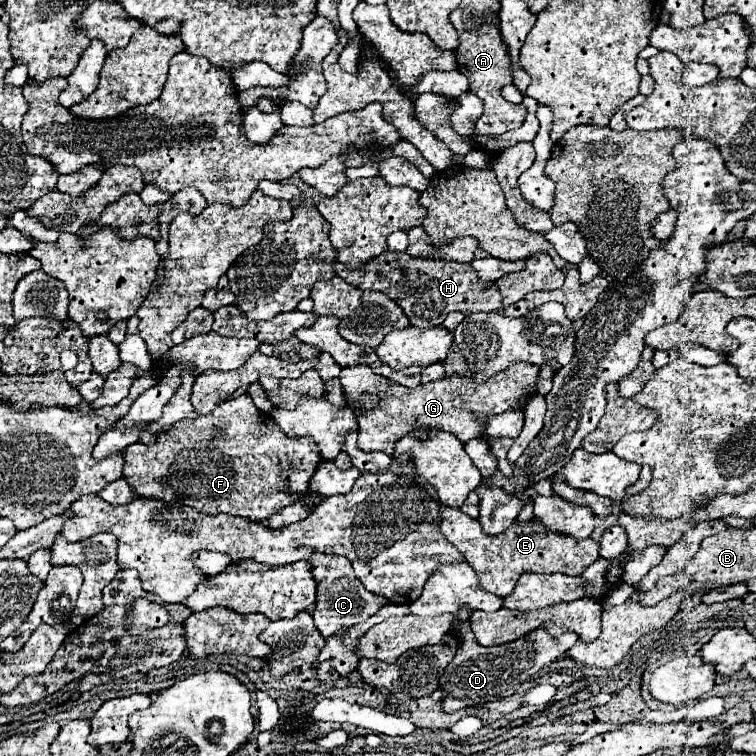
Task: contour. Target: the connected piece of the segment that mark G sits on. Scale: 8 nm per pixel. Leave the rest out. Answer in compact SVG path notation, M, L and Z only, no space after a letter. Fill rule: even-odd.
M521 362L499 372L485 384L477 384L475 380L465 376L451 376L451 378L441 378L429 384L419 384L417 388L405 388L405 386L397 386L389 378L373 374L369 366L343 368L339 378L345 390L345 400L355 408L355 414L357 414L359 450L385 452L393 456L395 442L415 430L451 432L461 442L482 437L482 422L489 414L501 414L505 410L525 406L525 402L535 394L537 374L539 374L539 366ZM363 394L377 394L379 396L377 406L371 410L363 410L359 404Z

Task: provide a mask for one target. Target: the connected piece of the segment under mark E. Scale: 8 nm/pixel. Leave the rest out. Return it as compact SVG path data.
M441 506L441 534L465 556L469 566L475 570L481 588L501 598L509 596L517 584L517 578L525 572L541 572L541 574L567 574L579 576L599 558L599 542L573 540L563 534L547 532L539 522L515 522L509 530L499 536L485 536L481 524L459 508Z

